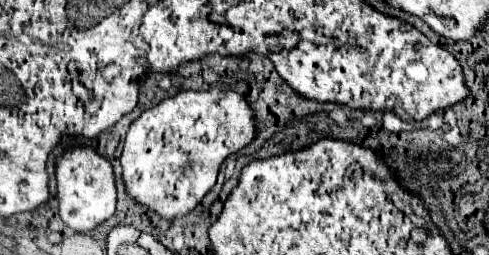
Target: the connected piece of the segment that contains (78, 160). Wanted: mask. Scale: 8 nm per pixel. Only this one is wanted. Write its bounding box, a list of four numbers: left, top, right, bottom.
[55,146,117,232]

